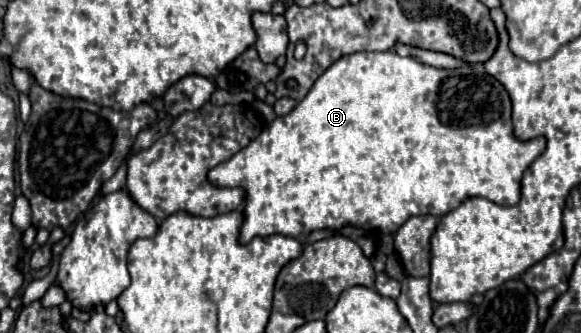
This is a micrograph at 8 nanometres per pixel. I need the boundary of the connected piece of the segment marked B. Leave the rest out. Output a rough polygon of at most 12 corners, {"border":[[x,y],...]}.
{"border":[[334,61],[208,173],[240,241],[520,201],[482,65]]}

